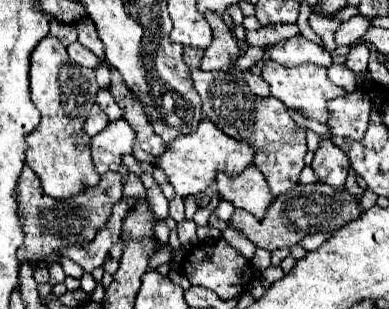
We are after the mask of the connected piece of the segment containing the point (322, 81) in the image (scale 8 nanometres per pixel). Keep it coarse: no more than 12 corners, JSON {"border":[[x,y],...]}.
{"border":[[267,59],[261,77],[273,97],[325,123],[327,101],[345,95],[313,63]]}

